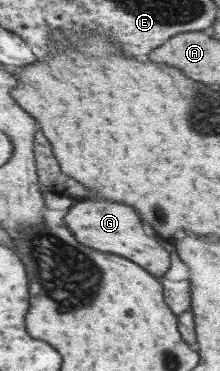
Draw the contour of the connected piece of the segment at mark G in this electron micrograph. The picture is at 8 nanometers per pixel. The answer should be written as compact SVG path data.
M79 201L71 209L67 209L65 225L75 235L75 239L87 247L95 247L103 253L113 253L131 259L133 263L139 263L143 269L155 277L163 277L163 274L171 265L171 255L157 243L153 237L145 233L145 227L133 207L121 205L121 203L109 203L109 201Z

